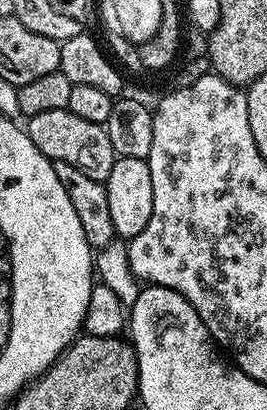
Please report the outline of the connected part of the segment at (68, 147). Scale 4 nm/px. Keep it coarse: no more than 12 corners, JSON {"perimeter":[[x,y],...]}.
{"perimeter":[[67,109],[30,116],[28,143],[106,184],[117,156],[104,124]]}

